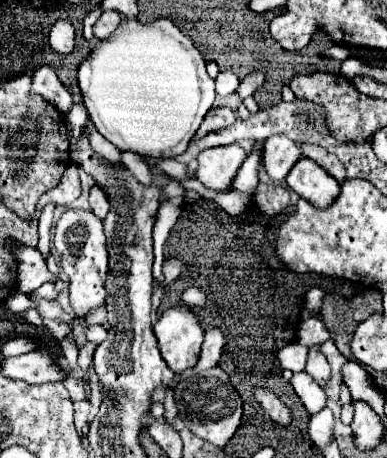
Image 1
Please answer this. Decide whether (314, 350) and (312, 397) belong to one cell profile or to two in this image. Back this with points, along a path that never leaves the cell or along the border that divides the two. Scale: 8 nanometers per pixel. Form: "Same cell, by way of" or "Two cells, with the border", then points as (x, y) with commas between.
Two cells, with the border (305, 370), (310, 375), (310, 378), (313, 378), (322, 388), (324, 388)

